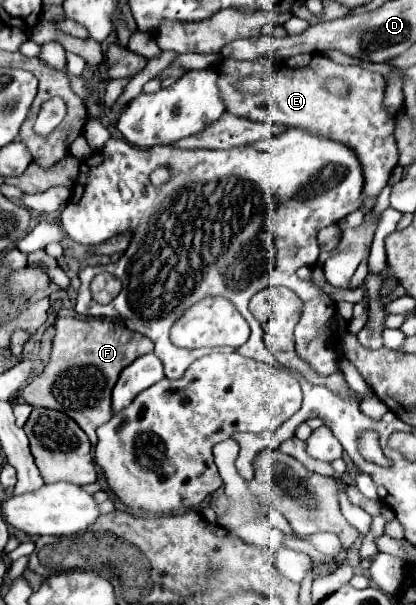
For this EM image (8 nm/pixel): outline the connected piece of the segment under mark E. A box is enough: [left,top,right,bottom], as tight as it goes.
[218,53,398,197]

